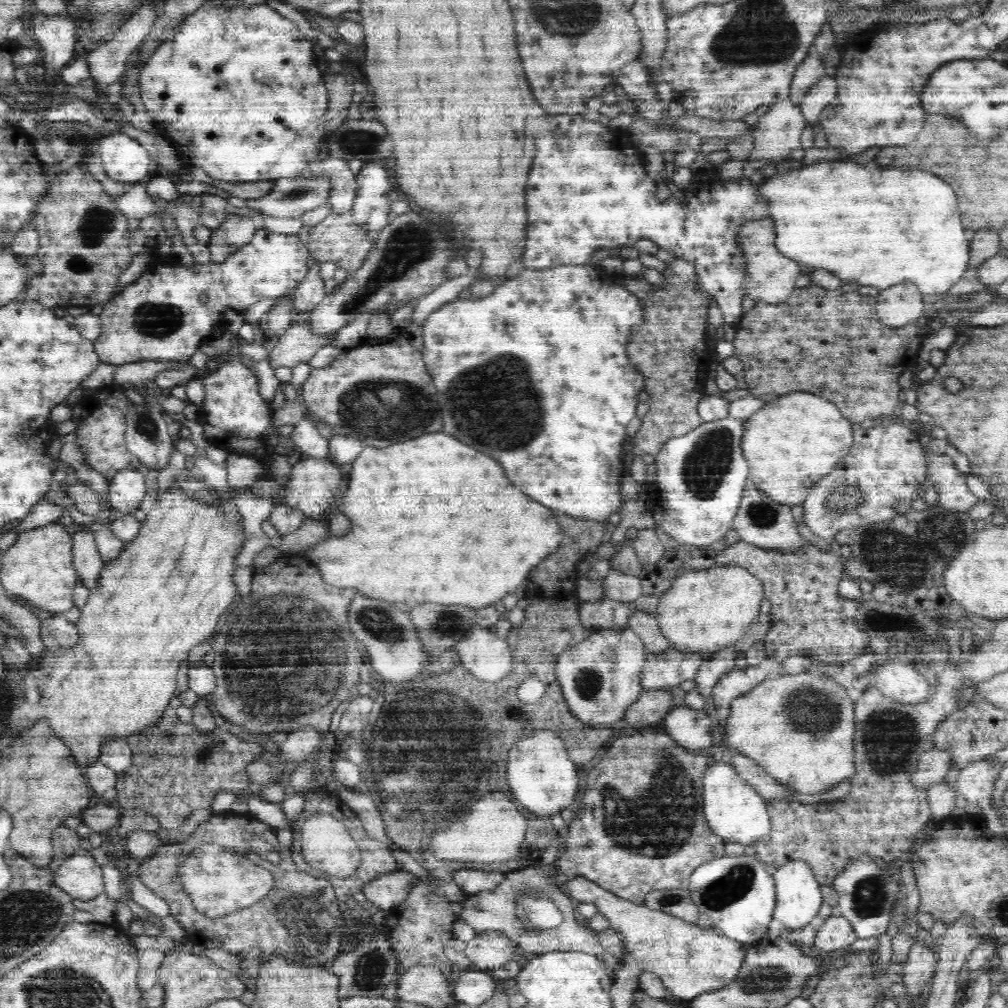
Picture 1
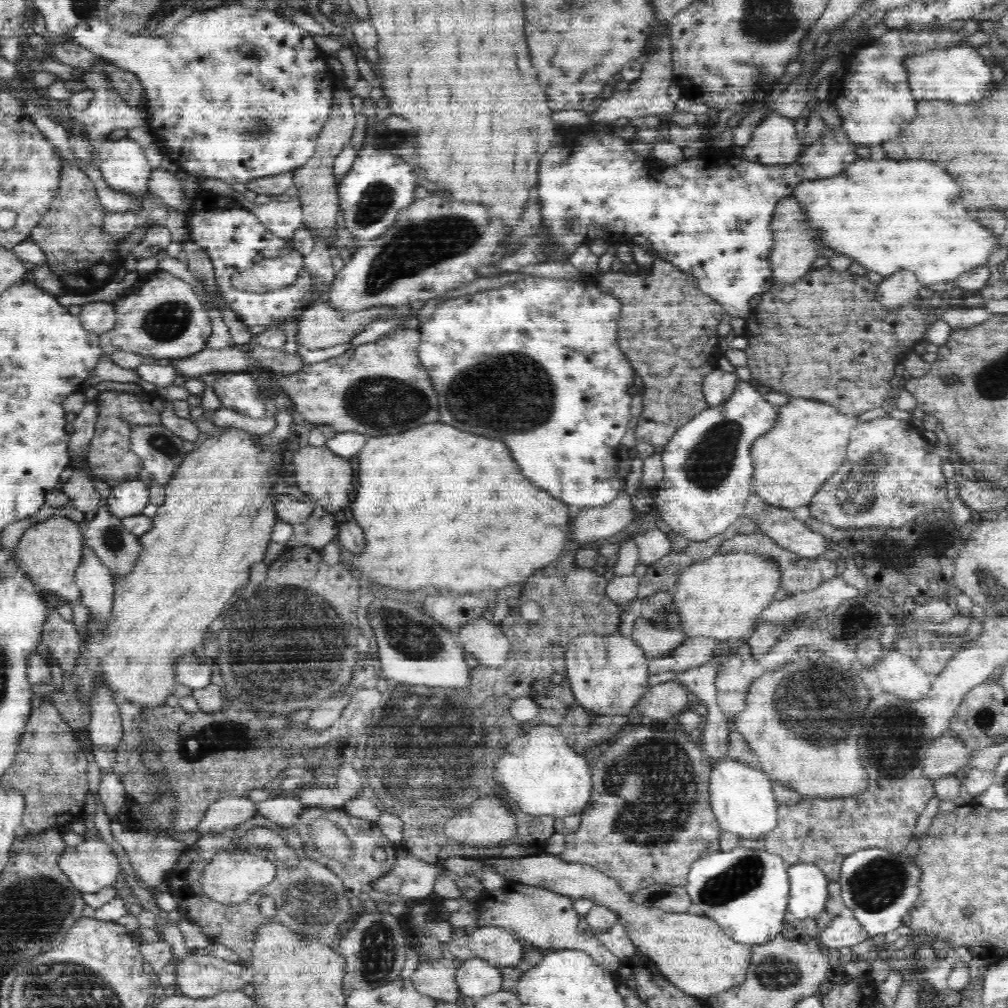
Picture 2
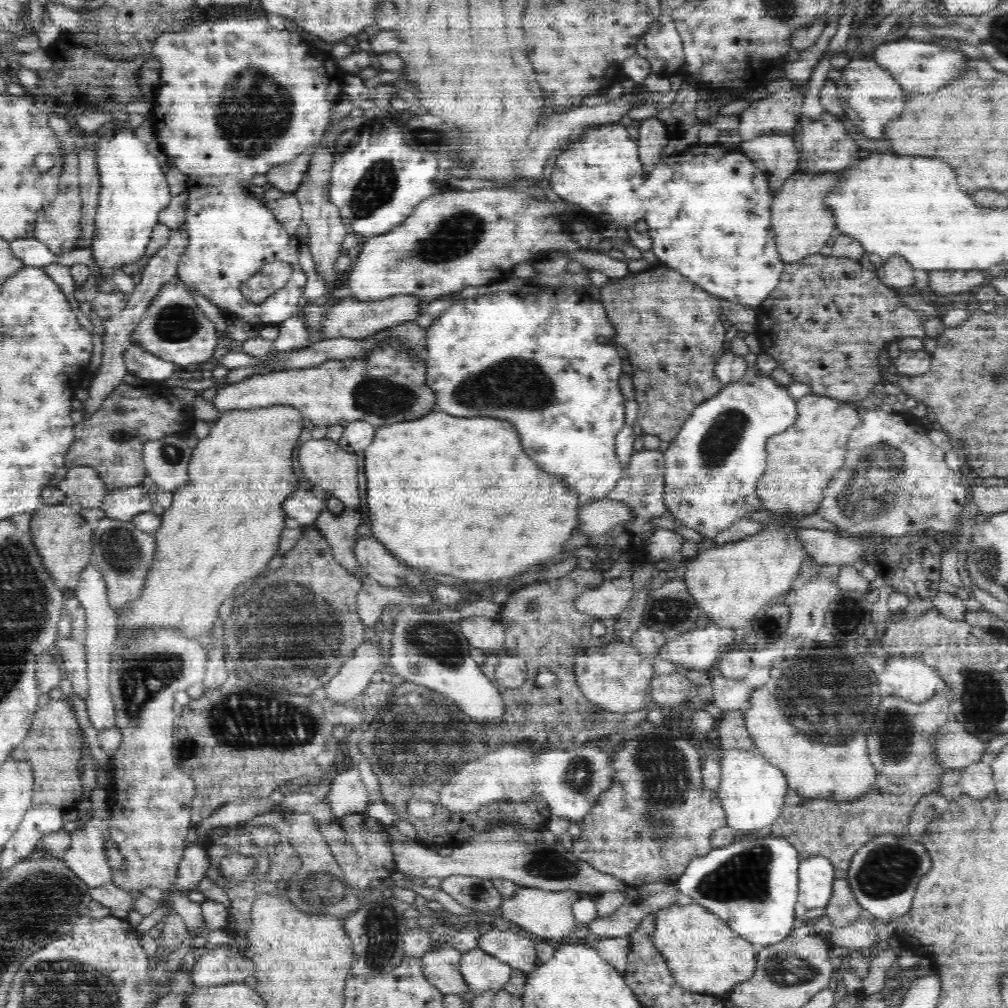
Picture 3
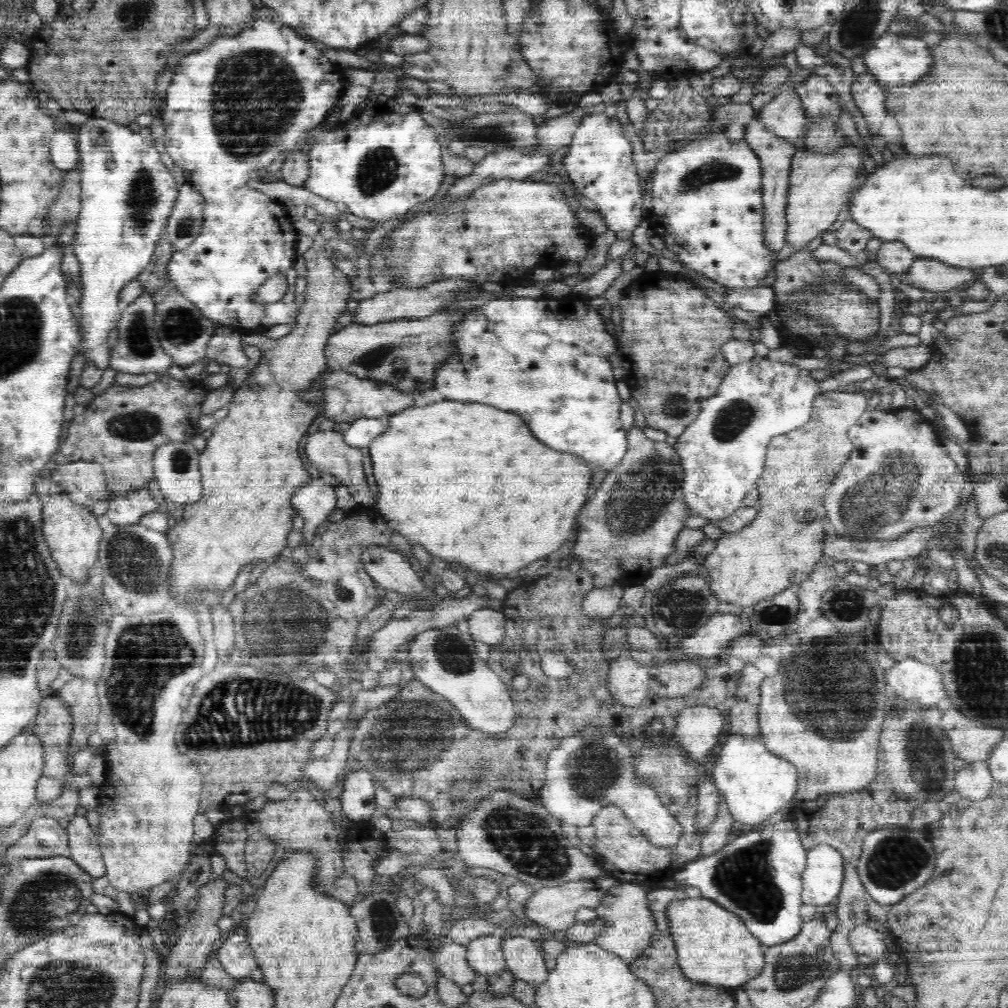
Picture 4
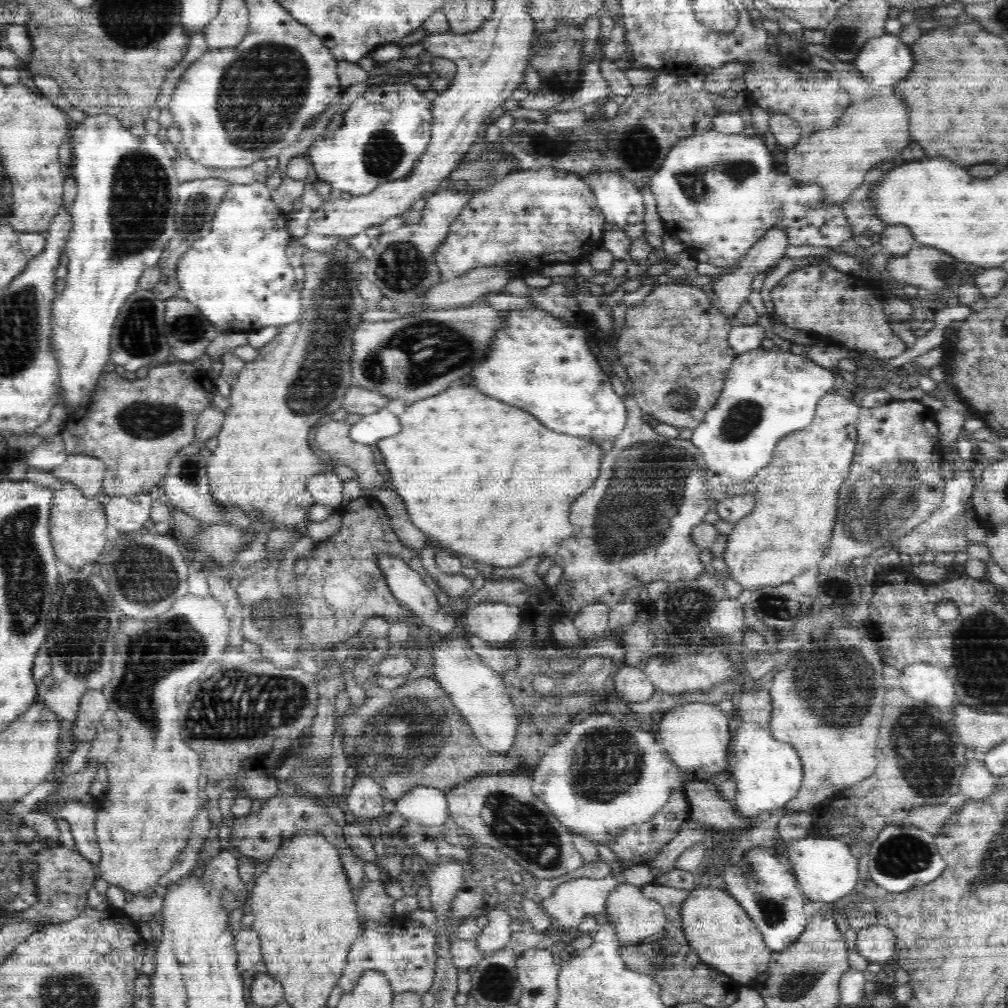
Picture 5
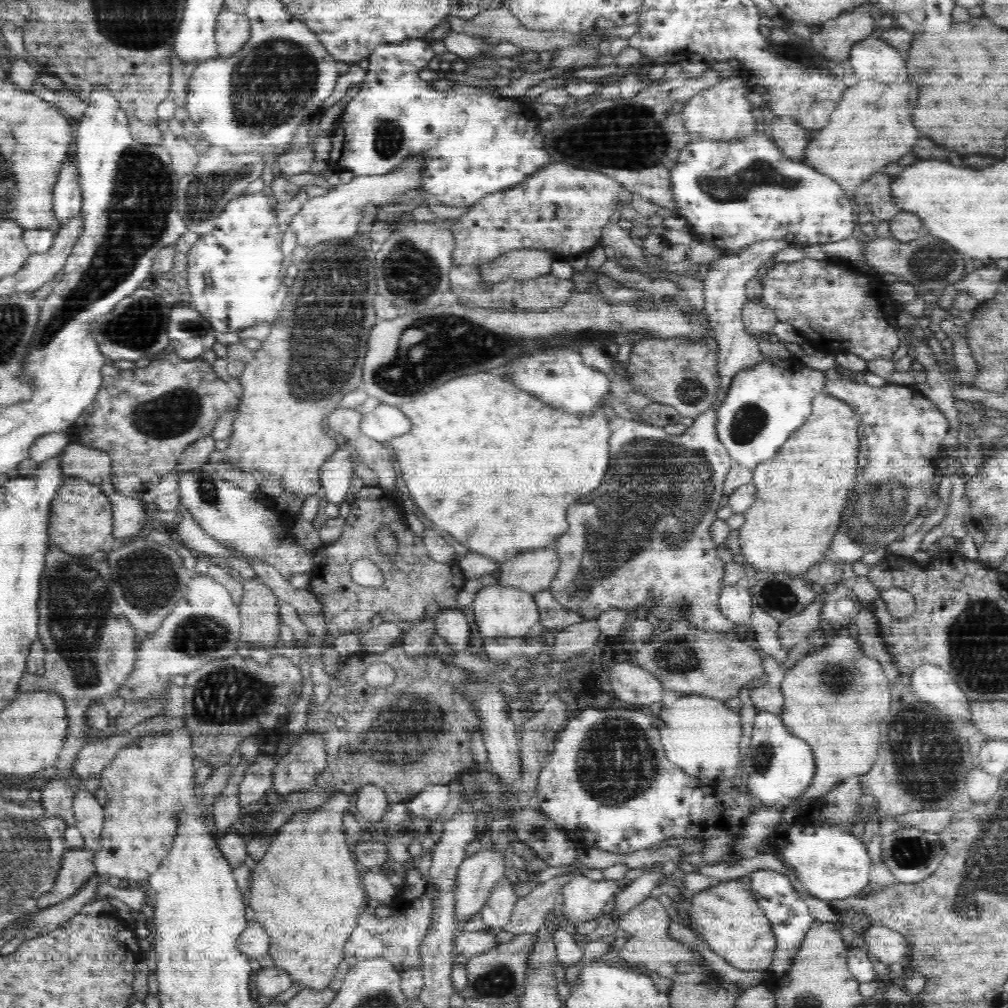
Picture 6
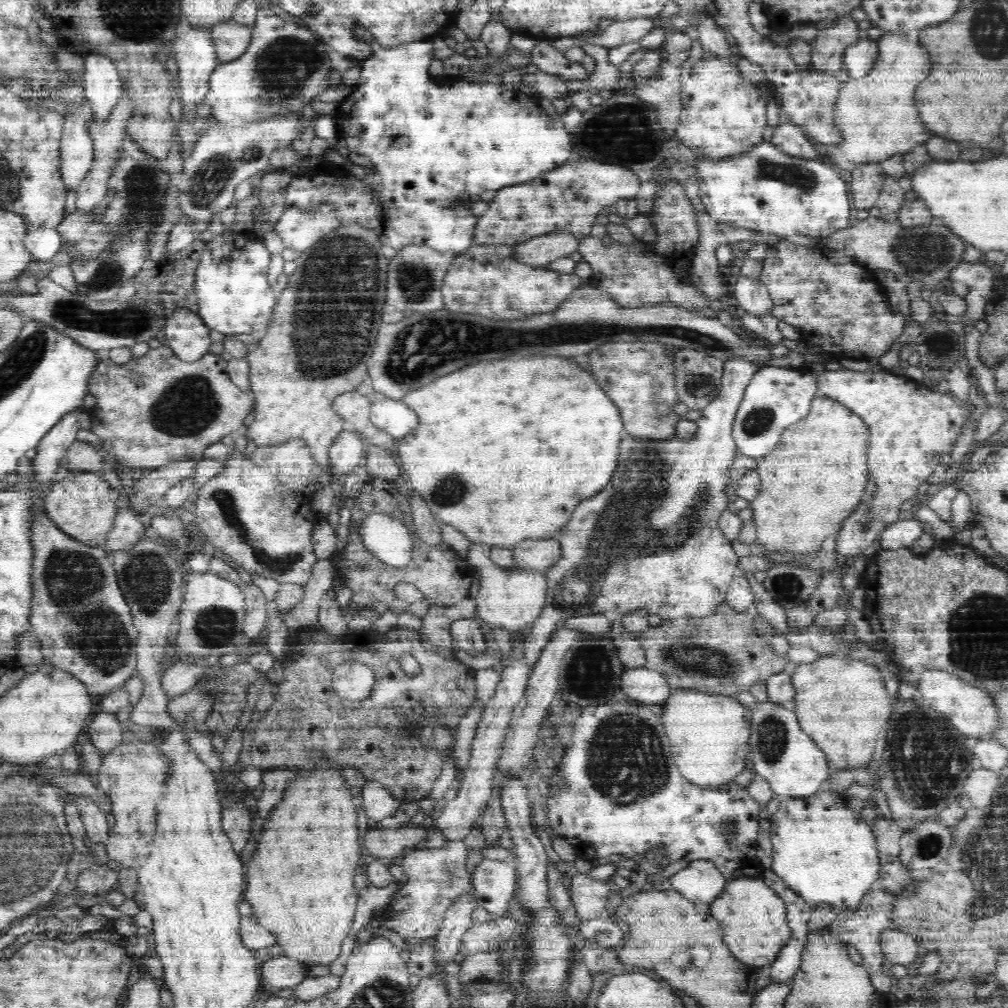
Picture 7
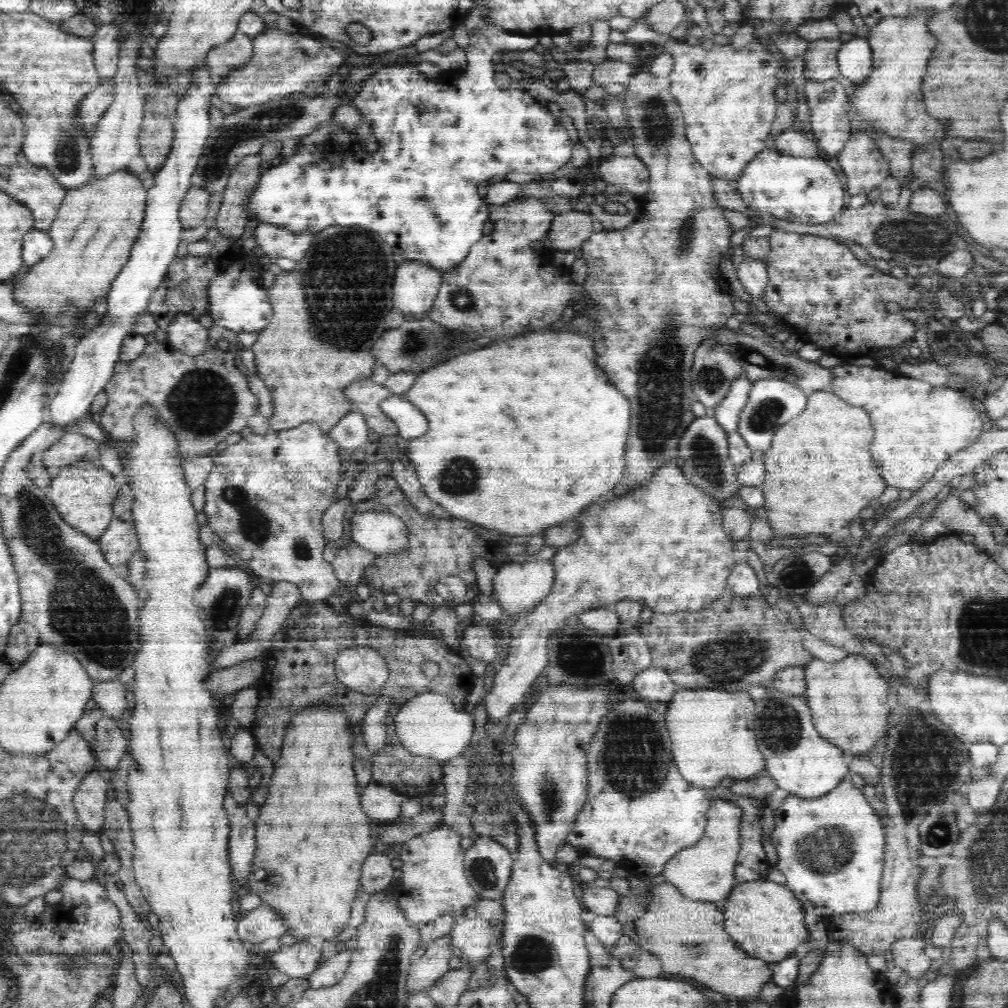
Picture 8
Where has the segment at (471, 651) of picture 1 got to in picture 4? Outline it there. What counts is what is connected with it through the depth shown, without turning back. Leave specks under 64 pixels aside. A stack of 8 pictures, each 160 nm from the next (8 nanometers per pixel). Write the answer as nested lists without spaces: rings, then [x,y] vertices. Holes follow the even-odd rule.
[[[484,608],[475,610],[467,618],[469,633],[475,642],[492,645],[499,644],[506,638],[508,620],[503,611]]]

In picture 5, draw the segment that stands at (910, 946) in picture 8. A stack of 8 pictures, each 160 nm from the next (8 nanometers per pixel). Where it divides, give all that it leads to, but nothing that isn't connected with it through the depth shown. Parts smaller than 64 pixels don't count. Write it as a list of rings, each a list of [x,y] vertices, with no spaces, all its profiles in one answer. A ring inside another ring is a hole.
[[[873,925],[857,932],[855,950],[870,962],[889,965],[896,959],[896,939],[886,926]]]

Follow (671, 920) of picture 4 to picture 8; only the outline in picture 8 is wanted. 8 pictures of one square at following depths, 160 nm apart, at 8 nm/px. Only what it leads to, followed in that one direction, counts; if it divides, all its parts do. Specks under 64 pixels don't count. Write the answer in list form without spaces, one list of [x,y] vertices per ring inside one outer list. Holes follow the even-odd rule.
[[[769,880],[735,884],[723,905],[727,933],[752,958],[777,963],[809,938],[803,902],[787,886]]]

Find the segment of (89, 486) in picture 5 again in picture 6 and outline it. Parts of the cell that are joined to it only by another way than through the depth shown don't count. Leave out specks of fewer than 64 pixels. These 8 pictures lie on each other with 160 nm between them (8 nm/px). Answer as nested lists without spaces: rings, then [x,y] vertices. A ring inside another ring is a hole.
[[[70,443],[60,461],[64,477],[78,477],[100,485],[112,476],[112,462],[103,450]]]

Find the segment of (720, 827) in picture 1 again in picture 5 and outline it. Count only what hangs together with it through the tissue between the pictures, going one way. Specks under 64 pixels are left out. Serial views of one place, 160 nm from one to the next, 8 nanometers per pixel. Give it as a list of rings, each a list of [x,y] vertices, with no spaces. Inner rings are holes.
[[[740,722],[735,726],[732,742],[736,760],[731,773],[728,773],[725,779],[734,781],[736,785],[733,803],[741,816],[761,817],[764,813],[784,807],[799,794],[804,778],[802,759],[790,744],[776,742],[770,728],[762,728],[752,722]]]

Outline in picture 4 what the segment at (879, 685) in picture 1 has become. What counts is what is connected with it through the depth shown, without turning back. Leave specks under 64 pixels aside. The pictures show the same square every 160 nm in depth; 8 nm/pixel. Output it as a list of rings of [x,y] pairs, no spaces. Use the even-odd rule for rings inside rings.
[[[912,658],[896,661],[886,672],[886,680],[900,698],[924,708],[946,698],[940,672],[934,666]]]

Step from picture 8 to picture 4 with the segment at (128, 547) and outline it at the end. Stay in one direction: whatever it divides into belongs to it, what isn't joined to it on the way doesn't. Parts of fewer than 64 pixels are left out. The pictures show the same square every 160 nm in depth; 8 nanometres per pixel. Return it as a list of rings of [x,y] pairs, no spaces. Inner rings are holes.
[[[147,486],[123,495],[108,497],[108,510],[105,515],[113,525],[135,525],[145,514],[156,511],[158,503]]]

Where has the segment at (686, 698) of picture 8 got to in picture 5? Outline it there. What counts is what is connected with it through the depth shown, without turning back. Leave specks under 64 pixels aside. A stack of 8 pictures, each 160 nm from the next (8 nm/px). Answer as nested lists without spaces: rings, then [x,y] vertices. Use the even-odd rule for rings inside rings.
[[[692,702],[676,706],[662,717],[657,728],[658,740],[668,750],[668,757],[678,764],[678,768],[686,768],[686,773],[700,781],[710,781],[712,774],[724,772],[728,768],[728,742],[730,742],[730,728],[728,718],[717,705]]]

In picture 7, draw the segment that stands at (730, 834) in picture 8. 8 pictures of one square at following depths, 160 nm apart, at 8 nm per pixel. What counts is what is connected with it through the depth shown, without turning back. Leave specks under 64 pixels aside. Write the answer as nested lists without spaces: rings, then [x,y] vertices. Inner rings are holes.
[[[694,860],[672,875],[667,886],[689,901],[704,902],[708,906],[720,896],[727,883],[726,877],[709,860]]]

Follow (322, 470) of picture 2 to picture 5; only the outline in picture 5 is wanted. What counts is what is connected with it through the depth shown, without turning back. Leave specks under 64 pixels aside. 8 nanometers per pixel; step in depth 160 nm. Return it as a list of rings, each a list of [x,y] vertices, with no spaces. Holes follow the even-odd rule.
[[[331,419],[321,424],[313,433],[313,446],[319,448],[334,463],[341,463],[355,472],[355,478],[363,488],[364,495],[387,486],[376,465],[374,452],[369,445],[352,441],[349,435],[351,425]]]

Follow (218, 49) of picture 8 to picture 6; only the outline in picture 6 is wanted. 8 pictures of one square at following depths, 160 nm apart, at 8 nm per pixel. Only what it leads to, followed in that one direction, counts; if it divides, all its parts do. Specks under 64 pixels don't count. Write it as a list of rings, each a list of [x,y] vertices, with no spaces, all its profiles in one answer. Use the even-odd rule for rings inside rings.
[[[223,8],[218,15],[215,41],[220,57],[230,56],[238,52],[250,38],[251,24],[244,13],[234,13]]]

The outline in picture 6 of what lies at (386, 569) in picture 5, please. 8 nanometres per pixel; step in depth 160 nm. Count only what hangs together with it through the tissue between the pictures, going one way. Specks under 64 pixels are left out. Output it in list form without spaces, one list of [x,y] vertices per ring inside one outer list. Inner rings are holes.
[[[440,608],[435,614],[435,632],[446,639],[455,652],[470,648],[470,626],[466,616],[457,608],[446,611]]]

